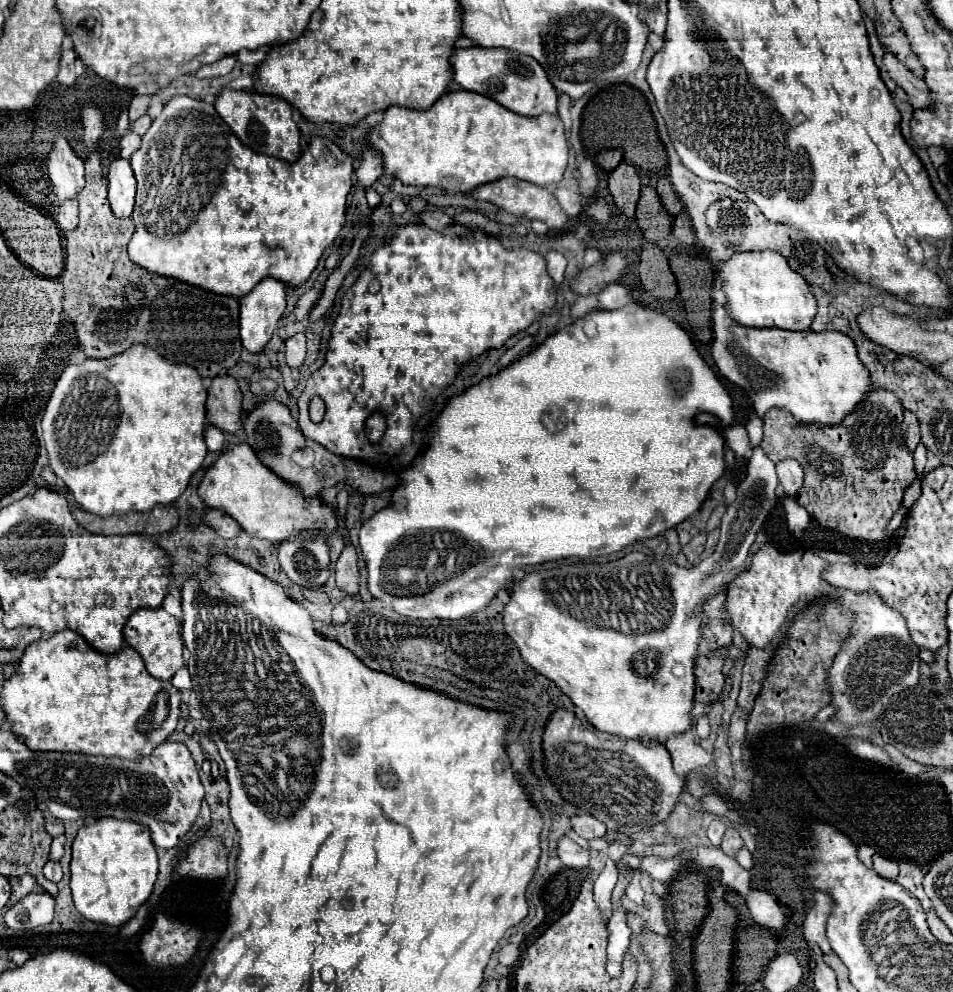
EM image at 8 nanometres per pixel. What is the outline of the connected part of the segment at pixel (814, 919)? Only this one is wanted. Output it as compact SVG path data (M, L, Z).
M815 894L815 902L803 922L803 936L807 940L813 940L819 944L819 948L823 950L823 954L831 954L833 948L829 946L829 940L825 936L827 930L827 918L829 912L833 912L833 898L831 896L823 896L823 894Z

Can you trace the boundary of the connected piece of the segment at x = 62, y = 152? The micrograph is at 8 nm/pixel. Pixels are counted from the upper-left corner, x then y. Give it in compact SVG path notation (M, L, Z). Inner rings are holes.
M65 136L53 142L53 150L47 156L47 175L59 200L75 198L85 184L83 160L71 150Z

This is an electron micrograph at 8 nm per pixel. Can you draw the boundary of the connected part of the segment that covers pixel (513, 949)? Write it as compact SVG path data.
M505 944L499 950L499 962L503 962L505 966L513 966L519 960L521 952L519 952L519 944Z

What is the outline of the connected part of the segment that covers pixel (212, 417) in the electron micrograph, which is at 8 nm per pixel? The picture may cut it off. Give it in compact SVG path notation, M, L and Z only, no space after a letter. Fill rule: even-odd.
M213 378L207 396L207 420L227 434L241 430L241 390L235 378Z

